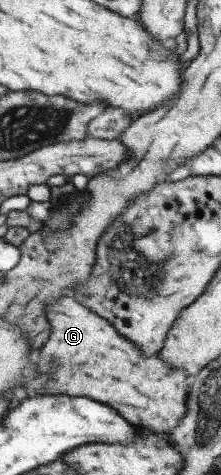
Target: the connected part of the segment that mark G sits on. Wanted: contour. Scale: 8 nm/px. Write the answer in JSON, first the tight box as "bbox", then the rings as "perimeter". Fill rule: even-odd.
{"bbox":[38,294,192,433],"perimeter":[[[69,294],[53,300],[47,306],[47,317],[53,329],[46,348],[40,350],[38,370],[48,376],[48,386],[52,390],[56,388],[58,393],[68,396],[88,396],[122,412],[122,417],[126,417],[130,423],[138,427],[145,426],[156,433],[172,432],[180,426],[180,422],[188,414],[188,398],[192,392],[192,386],[189,391],[186,390],[188,378],[185,370],[175,370],[159,357],[159,353],[145,356],[143,350],[118,332],[109,320],[86,305],[76,302]]]}

